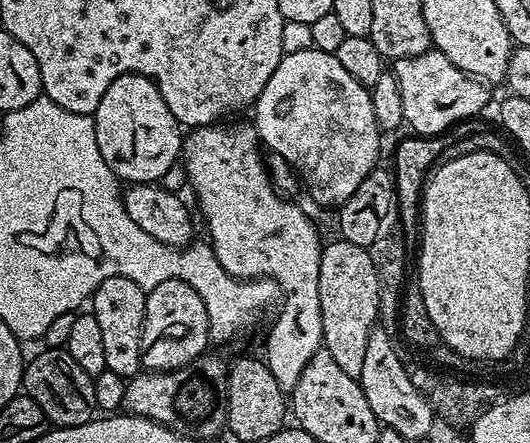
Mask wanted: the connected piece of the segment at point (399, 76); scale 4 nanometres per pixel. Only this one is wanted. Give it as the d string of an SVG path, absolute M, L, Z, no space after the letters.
M436 50L424 52L415 58L392 61L391 71L399 82L399 95L403 97L405 124L413 127L412 131L418 137L439 136L463 120L480 117L480 112L489 100L489 92L484 88L486 85L478 77L468 76L466 72L459 70L459 66L455 66L455 62L451 62L451 58L447 58L447 54Z

